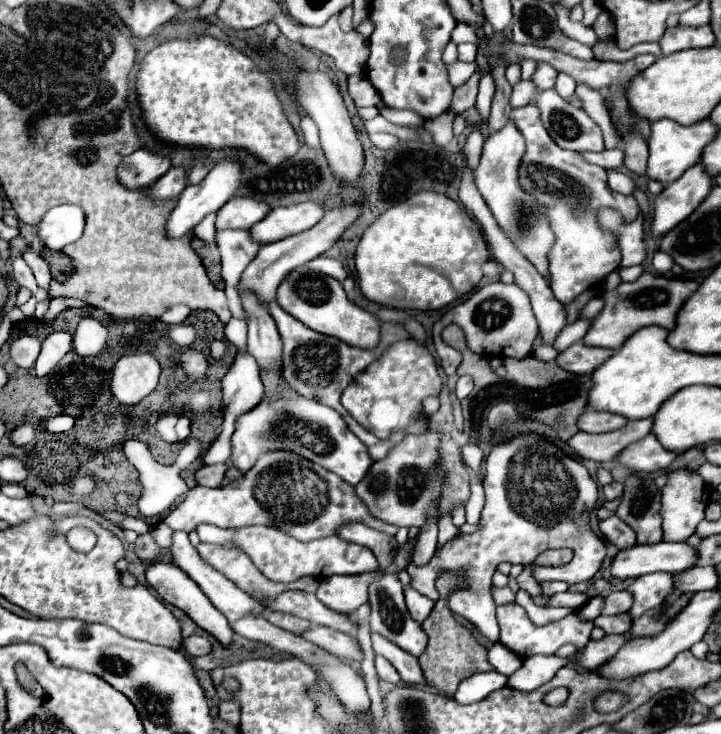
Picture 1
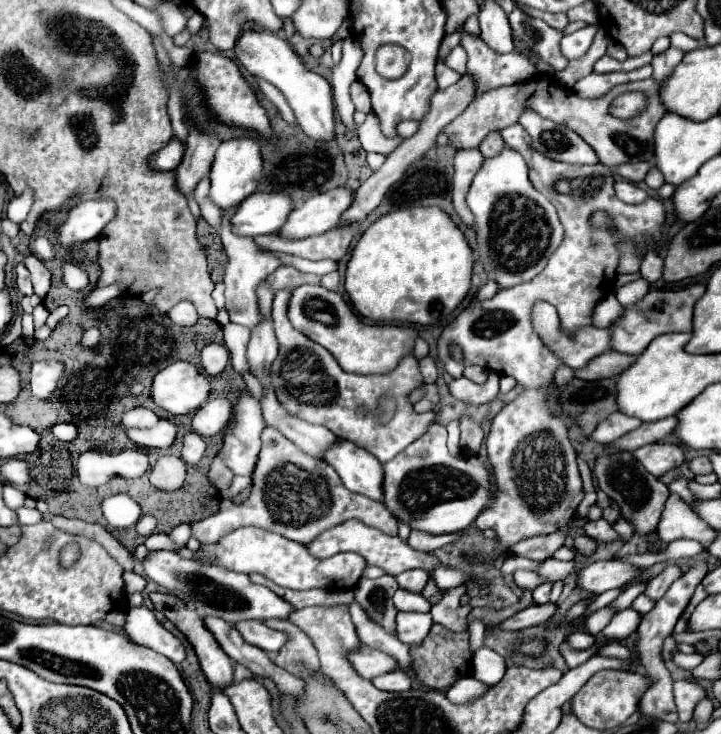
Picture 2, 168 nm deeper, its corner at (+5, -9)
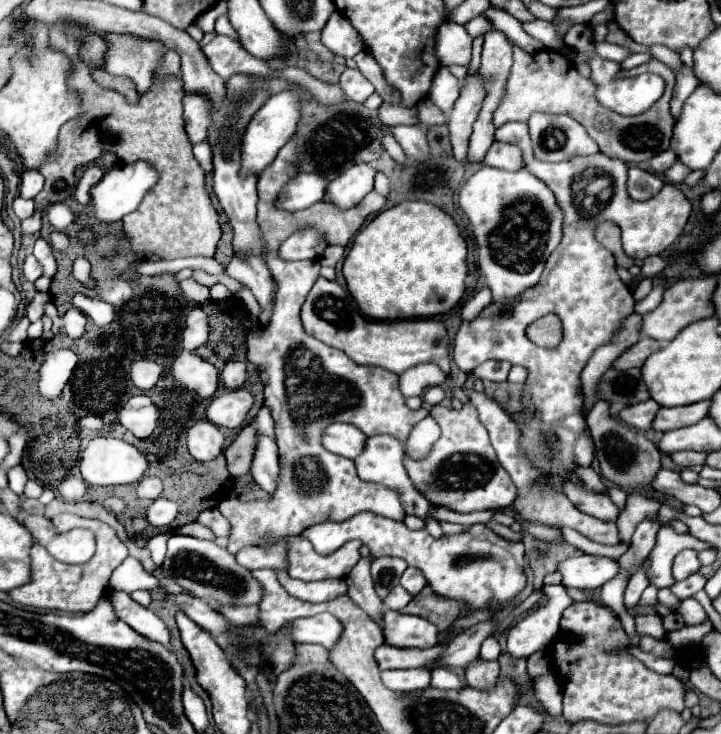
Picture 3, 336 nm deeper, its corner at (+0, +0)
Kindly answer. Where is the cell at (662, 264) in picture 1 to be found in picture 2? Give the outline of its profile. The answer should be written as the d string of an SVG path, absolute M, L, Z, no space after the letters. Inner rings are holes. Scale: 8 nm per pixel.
M640 278L639 280L635 280L621 288L618 288L614 294L619 303L625 307L641 300L649 290L649 283Z

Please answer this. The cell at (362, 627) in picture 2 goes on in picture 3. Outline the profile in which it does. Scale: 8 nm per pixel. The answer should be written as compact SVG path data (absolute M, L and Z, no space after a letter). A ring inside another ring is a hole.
M362 557L354 569L350 571L350 575L346 577L348 583L348 597L360 607L364 609L374 621L380 621L382 611L384 611L384 603L382 599L376 595L374 591L374 583L370 577L370 565L372 565L374 557Z

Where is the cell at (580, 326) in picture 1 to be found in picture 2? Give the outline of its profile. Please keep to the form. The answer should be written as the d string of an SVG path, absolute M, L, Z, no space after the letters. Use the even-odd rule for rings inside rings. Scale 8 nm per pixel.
M607 294L597 306L595 306L595 312L593 312L593 326L595 328L607 328L613 320L617 320L621 316L623 308L621 304L617 302L615 294Z

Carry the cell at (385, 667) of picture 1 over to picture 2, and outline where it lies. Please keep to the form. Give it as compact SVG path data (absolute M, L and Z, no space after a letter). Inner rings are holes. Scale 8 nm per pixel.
M389 672L389 674L381 674L377 678L371 680L379 690L387 690L387 692L403 692L411 688L411 678L407 672Z

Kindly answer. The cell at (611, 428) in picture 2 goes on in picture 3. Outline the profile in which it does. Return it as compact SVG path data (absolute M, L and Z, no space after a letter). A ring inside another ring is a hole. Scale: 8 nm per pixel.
M648 399L644 403L638 403L638 405L632 405L632 407L626 407L622 413L620 413L620 419L640 431L648 431L652 427L652 421L658 413L660 405L654 401L654 399Z

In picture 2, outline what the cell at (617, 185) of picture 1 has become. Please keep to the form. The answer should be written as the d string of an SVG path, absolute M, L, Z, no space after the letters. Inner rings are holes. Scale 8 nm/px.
M625 180L615 182L615 194L619 200L623 200L627 204L639 204L649 196L641 186L637 186L633 182L625 182Z

